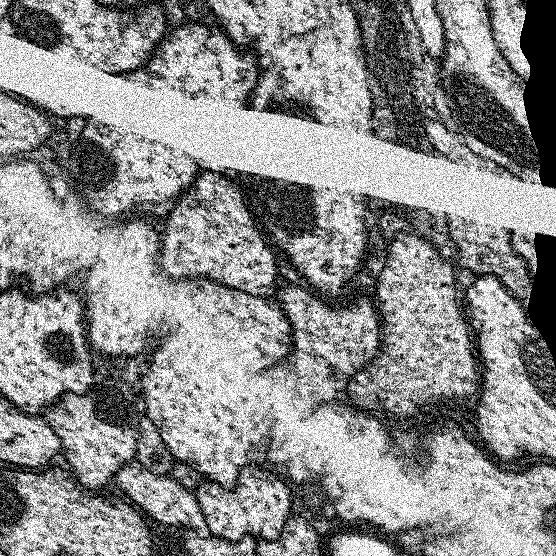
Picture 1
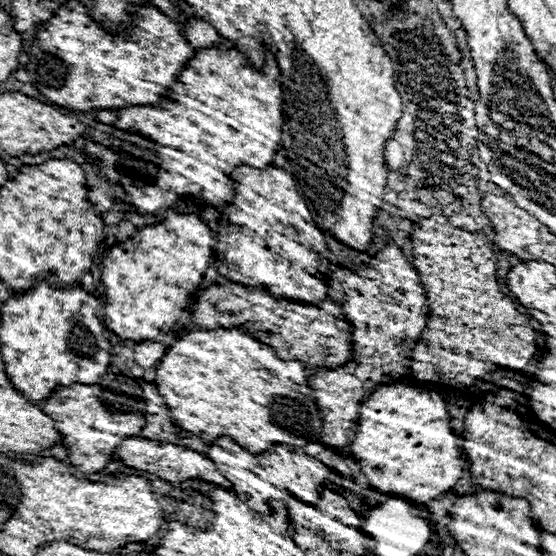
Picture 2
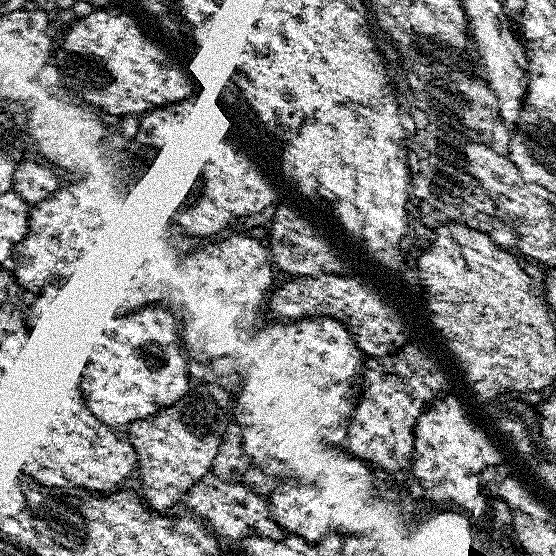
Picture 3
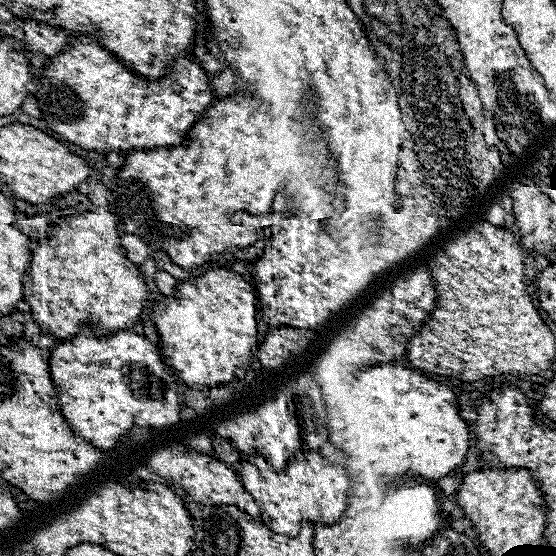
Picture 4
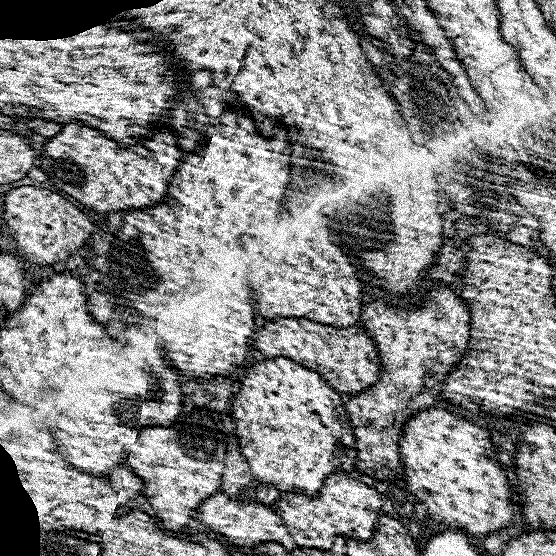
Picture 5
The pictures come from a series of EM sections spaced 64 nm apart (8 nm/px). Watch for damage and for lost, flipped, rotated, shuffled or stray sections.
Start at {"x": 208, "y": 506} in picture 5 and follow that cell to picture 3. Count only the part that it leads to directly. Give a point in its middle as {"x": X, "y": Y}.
{"x": 235, "y": 514}

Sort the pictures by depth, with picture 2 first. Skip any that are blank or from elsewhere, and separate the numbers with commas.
2, 4, 5, 1, 3

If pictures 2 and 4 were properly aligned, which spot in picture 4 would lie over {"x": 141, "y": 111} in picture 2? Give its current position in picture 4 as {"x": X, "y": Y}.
{"x": 150, "y": 149}

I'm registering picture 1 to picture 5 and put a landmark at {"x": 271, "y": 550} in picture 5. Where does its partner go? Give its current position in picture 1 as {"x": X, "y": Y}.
{"x": 182, "y": 525}

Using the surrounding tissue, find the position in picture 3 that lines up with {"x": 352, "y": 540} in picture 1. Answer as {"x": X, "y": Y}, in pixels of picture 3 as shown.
{"x": 436, "y": 515}

